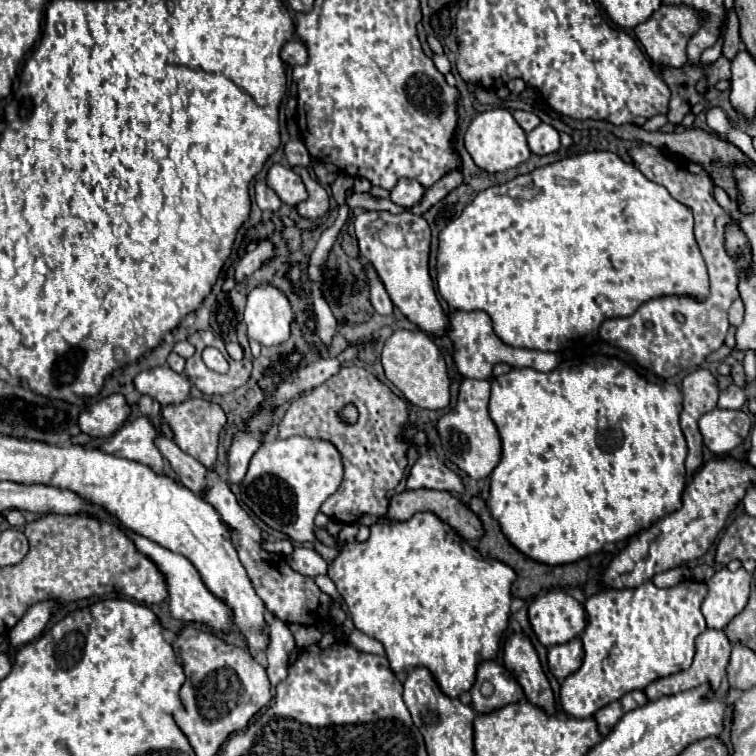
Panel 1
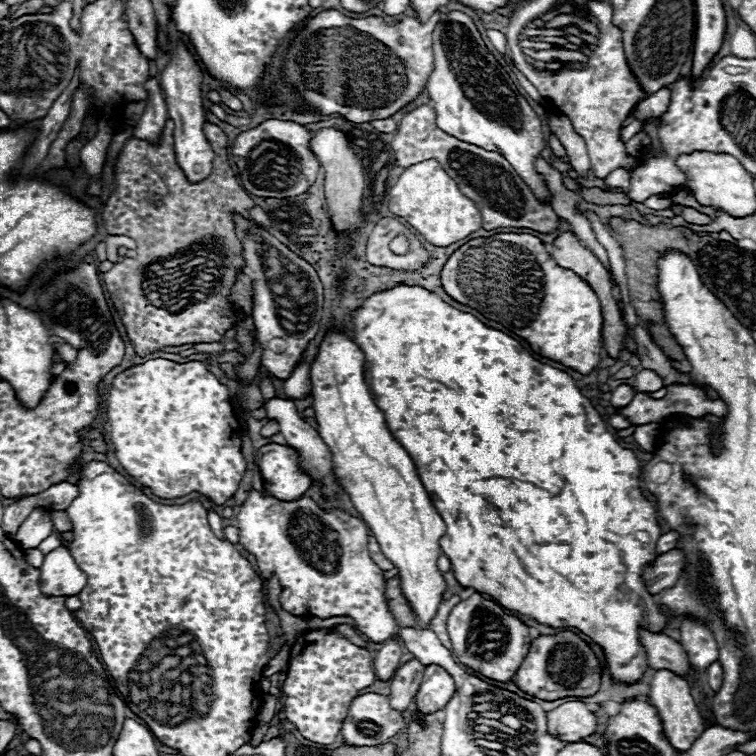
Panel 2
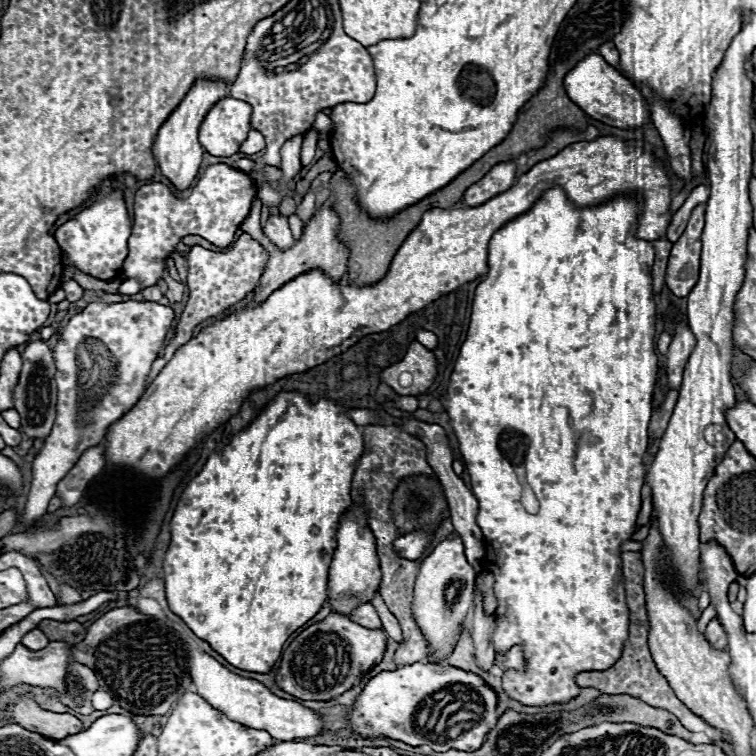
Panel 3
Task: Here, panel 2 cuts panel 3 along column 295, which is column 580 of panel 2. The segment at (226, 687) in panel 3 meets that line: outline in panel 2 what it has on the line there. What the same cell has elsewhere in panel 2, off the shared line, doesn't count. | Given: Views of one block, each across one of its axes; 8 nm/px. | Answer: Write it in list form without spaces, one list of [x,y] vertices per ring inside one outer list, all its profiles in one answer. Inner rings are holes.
[[[566,702],[548,712],[548,732],[564,742],[578,742],[596,732],[596,716],[584,702]]]

